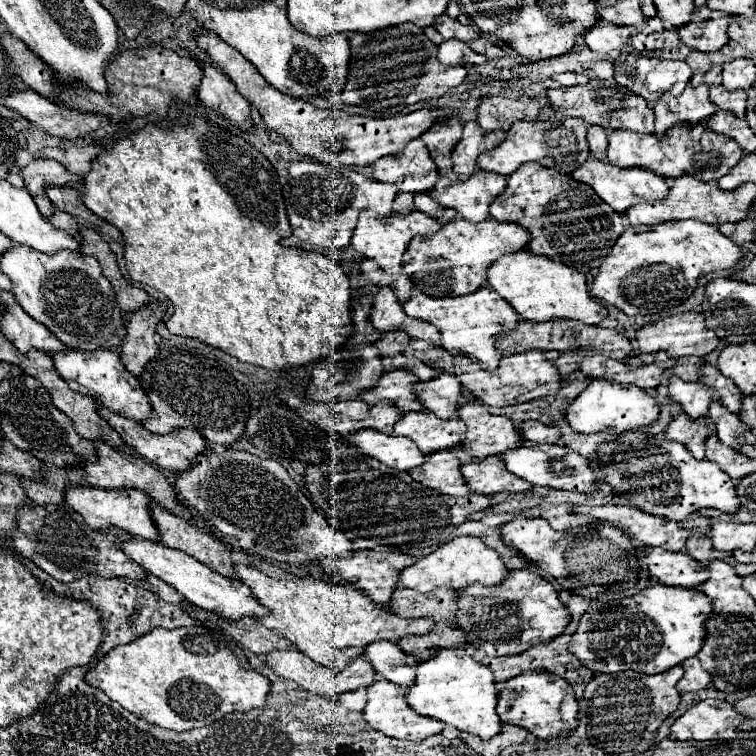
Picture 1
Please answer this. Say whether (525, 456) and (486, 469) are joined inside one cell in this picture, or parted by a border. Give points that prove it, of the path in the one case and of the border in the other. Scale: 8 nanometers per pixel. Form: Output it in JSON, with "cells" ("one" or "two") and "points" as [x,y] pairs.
{"cells":"two","points":[[500,455],[505,461],[509,472],[523,480],[527,480],[534,487]]}

